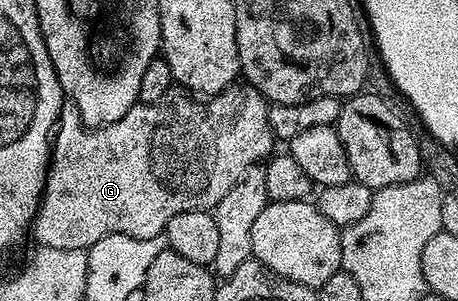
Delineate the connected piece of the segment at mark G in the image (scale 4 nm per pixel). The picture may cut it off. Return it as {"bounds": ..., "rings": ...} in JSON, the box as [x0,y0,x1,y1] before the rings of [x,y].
{"bounds":[33,86,277,252],"rings":[[[239,86],[226,87],[221,94],[208,98],[206,101],[200,101],[187,93],[179,93],[183,95],[172,94],[166,99],[158,99],[155,103],[138,102],[133,109],[129,109],[129,113],[125,113],[125,117],[121,117],[121,121],[113,121],[109,125],[94,129],[83,124],[77,105],[73,105],[70,101],[64,102],[59,114],[59,122],[53,132],[51,162],[47,169],[47,182],[43,184],[43,198],[39,200],[39,211],[35,215],[33,224],[33,236],[35,235],[36,239],[34,242],[40,247],[48,246],[51,249],[75,249],[86,252],[98,239],[109,234],[128,234],[129,237],[149,239],[155,235],[164,234],[169,221],[173,217],[177,217],[177,213],[211,211],[215,208],[221,201],[221,197],[225,197],[225,193],[229,193],[229,189],[233,189],[235,182],[250,167],[262,164],[272,154],[273,148],[271,146],[276,146],[277,143],[269,125],[269,113],[267,112],[269,104],[267,100],[256,87]]]}

